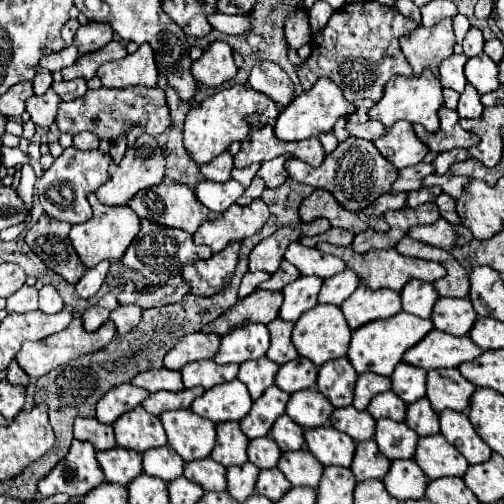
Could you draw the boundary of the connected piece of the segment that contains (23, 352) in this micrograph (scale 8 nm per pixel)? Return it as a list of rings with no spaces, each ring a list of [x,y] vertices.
[[[74,317],[72,323],[70,323],[64,331],[54,333],[54,335],[46,337],[44,341],[38,341],[38,343],[36,343],[36,341],[34,341],[34,343],[24,343],[22,349],[20,349],[18,355],[16,355],[16,361],[18,361],[18,365],[26,371],[28,377],[38,379],[38,377],[42,377],[42,375],[54,371],[58,365],[68,363],[70,359],[76,359],[76,357],[80,357],[80,355],[94,353],[94,351],[102,349],[104,345],[108,345],[108,343],[112,341],[114,335],[116,335],[116,325],[114,325],[114,321],[110,321],[110,319],[108,319],[98,331],[88,333],[88,331],[84,331],[84,327],[82,327],[82,319],[80,319],[80,317]]]

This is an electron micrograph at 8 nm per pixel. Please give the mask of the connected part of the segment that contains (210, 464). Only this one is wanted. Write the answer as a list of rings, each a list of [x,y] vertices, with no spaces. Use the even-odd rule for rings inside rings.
[[[210,457],[186,463],[184,477],[198,483],[204,491],[224,491],[226,489],[226,467],[218,465]]]

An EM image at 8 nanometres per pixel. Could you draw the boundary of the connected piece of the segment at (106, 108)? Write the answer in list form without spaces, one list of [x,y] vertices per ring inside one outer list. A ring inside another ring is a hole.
[[[100,87],[96,91],[88,89],[84,97],[74,101],[60,103],[56,125],[62,133],[76,135],[80,131],[92,131],[100,139],[114,141],[120,133],[126,133],[132,123],[140,123],[146,127],[146,133],[158,137],[162,131],[170,127],[170,115],[164,99],[164,91],[158,87],[130,87],[130,89],[106,89]]]

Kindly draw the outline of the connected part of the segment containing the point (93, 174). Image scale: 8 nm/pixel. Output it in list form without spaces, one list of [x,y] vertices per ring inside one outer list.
[[[74,145],[66,147],[62,155],[56,157],[52,167],[44,171],[44,175],[38,181],[38,199],[44,211],[54,219],[60,219],[72,225],[88,221],[92,217],[92,209],[86,195],[96,191],[108,179],[110,165],[112,165],[110,153],[102,153],[100,149],[82,151],[82,149],[76,149]]]

